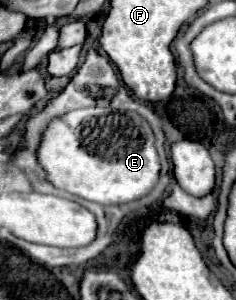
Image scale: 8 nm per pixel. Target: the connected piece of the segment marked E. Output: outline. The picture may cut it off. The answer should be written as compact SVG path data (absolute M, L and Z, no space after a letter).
M87 106L47 122L37 148L37 162L59 190L99 204L125 204L151 192L159 180L161 164L153 142L153 132L139 114Z

